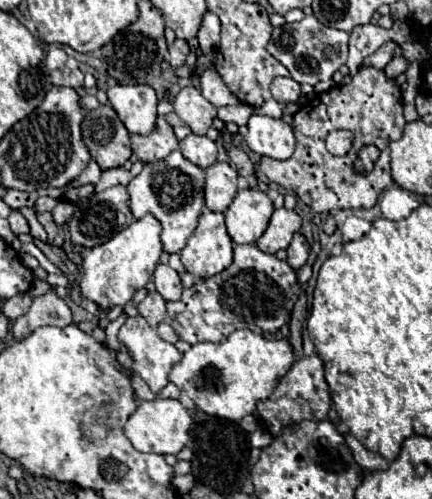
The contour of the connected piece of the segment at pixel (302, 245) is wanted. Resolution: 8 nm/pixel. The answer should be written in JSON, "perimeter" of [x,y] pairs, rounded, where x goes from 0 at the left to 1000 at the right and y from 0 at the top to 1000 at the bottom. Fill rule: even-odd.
{"perimeter":[[[683,465],[678,481],[674,481],[669,497],[664,497],[664,525],[674,529],[674,537],[692,541],[711,525],[711,513],[715,513],[715,485],[706,481],[701,469]]]}

